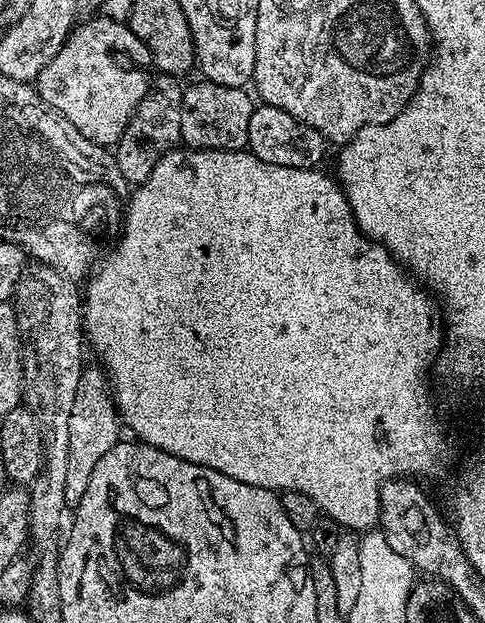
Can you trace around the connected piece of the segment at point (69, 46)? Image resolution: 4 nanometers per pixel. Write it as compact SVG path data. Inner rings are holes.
M99 16L97 20L90 21L87 25L79 24L71 32L64 47L60 47L60 51L48 63L48 67L40 71L36 88L44 103L48 103L48 107L64 115L64 119L68 119L68 123L72 123L72 127L76 127L76 131L84 135L84 139L92 139L92 143L97 145L114 147L124 135L140 99L144 99L144 95L150 90L152 62L150 49L144 47L140 39L136 39L129 24L110 21L103 16Z

